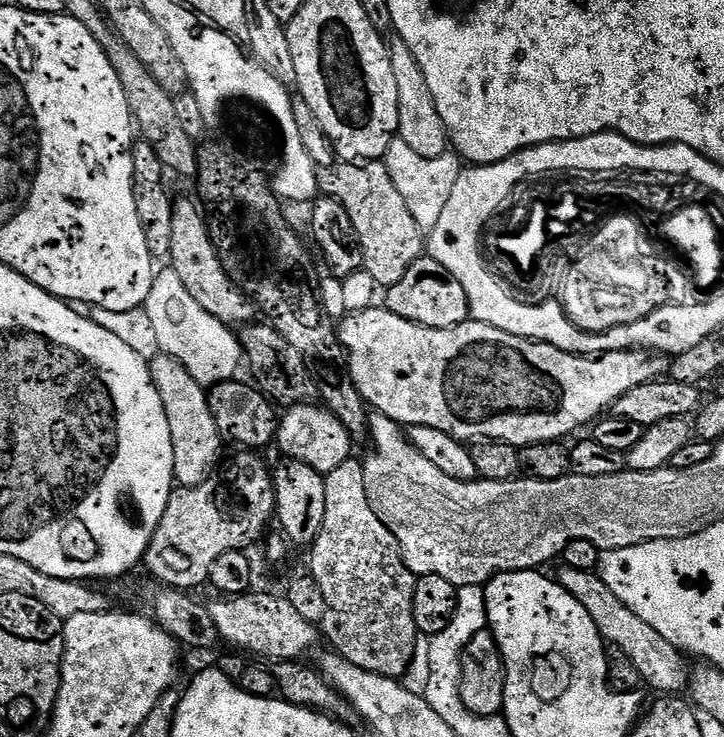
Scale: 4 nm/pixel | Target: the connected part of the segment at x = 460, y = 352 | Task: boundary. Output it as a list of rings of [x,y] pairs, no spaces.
[[[373,306],[363,312],[348,314],[339,321],[338,335],[340,343],[346,349],[346,372],[351,376],[354,386],[362,394],[369,409],[375,410],[381,416],[389,416],[401,426],[434,426],[434,430],[442,430],[461,442],[499,442],[513,444],[516,448],[526,448],[530,444],[550,444],[563,441],[564,436],[579,430],[583,424],[591,425],[605,415],[604,412],[615,405],[630,390],[648,384],[651,380],[661,379],[669,371],[670,360],[663,352],[637,350],[634,352],[605,352],[603,356],[575,356],[566,350],[558,350],[549,344],[537,340],[518,338],[514,334],[506,334],[506,330],[494,330],[494,326],[486,326],[482,322],[468,319],[465,324],[453,328],[427,328],[421,324],[410,322],[406,318],[398,318],[398,314],[389,312],[387,307]]]

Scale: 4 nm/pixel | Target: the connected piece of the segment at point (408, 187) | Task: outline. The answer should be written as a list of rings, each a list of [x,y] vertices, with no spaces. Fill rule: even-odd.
[[[399,138],[392,141],[382,161],[390,178],[394,178],[394,186],[398,186],[398,194],[406,198],[406,206],[410,206],[410,214],[414,214],[414,222],[425,230],[438,226],[438,218],[442,218],[442,210],[446,210],[446,202],[450,202],[450,190],[454,190],[454,182],[458,182],[462,171],[461,157],[445,154],[438,158],[422,158],[406,146]]]

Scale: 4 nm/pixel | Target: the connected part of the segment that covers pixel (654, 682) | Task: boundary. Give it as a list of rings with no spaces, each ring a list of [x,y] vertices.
[[[567,566],[561,569],[558,583],[570,594],[574,594],[578,602],[582,602],[586,614],[594,618],[594,626],[598,626],[601,638],[612,648],[622,650],[622,654],[626,654],[626,658],[634,662],[645,685],[649,684],[654,691],[660,692],[656,694],[680,694],[689,687],[690,664],[687,664],[689,661],[685,653],[670,646],[670,642],[666,642],[666,638],[662,638],[662,634],[658,634],[654,626],[642,622],[642,618],[638,618],[634,610],[627,608],[622,598],[618,598],[618,594],[614,594],[614,590],[610,590],[610,586],[606,586],[606,582],[596,572],[574,570]]]

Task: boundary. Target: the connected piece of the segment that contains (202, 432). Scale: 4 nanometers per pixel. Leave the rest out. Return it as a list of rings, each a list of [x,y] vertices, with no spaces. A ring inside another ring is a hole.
[[[156,355],[150,360],[150,367],[154,386],[166,406],[166,422],[170,422],[170,438],[174,442],[175,483],[182,488],[193,488],[213,475],[221,463],[222,441],[218,426],[214,426],[214,418],[210,414],[208,393],[205,385],[190,378],[186,366],[174,358]]]

